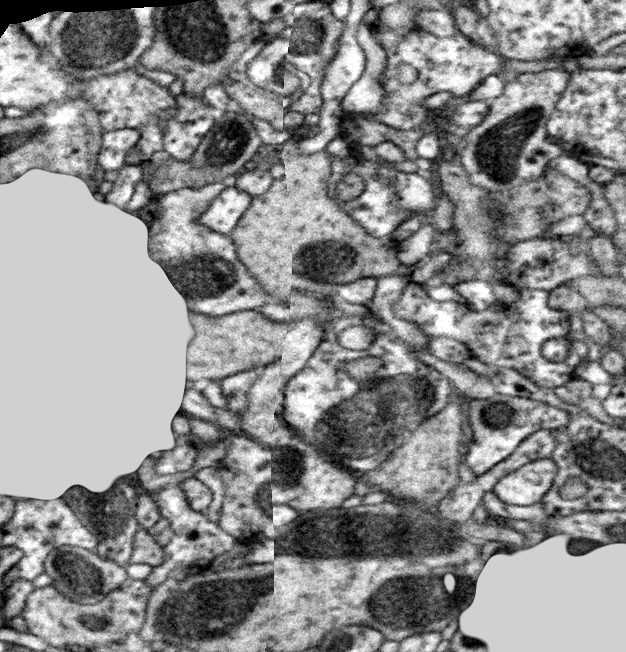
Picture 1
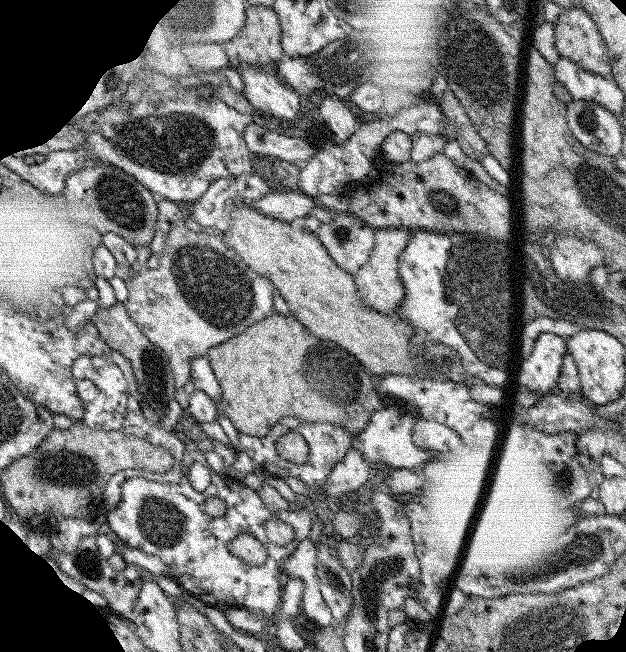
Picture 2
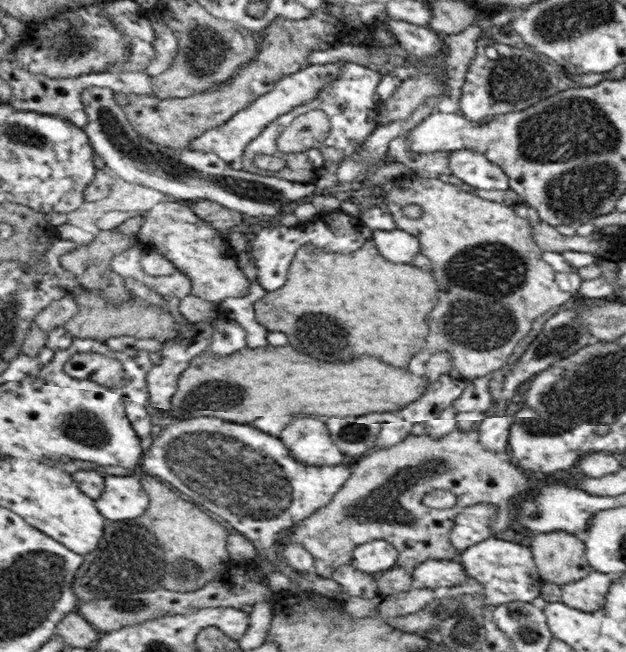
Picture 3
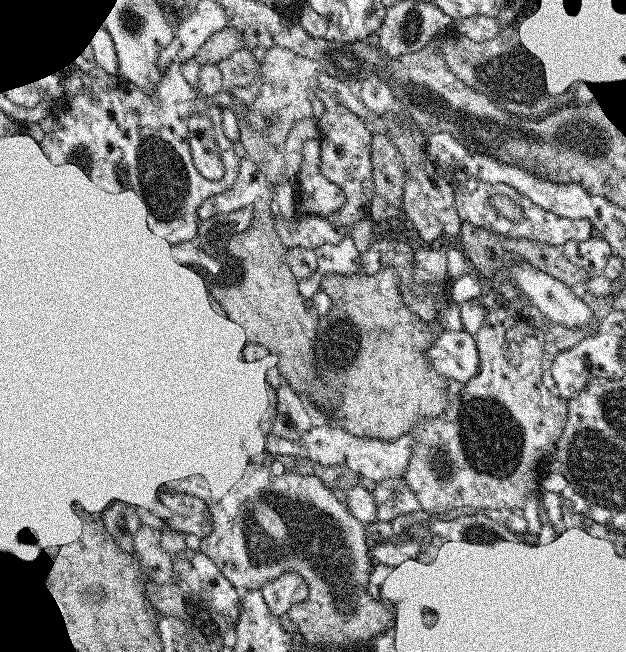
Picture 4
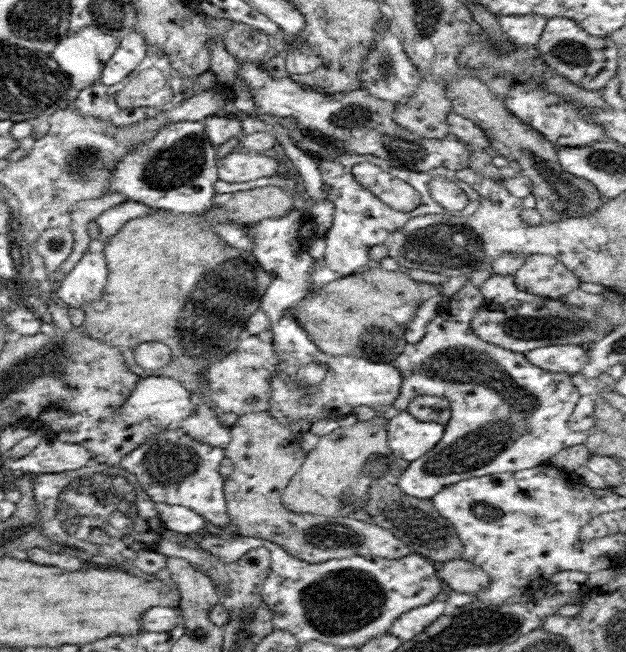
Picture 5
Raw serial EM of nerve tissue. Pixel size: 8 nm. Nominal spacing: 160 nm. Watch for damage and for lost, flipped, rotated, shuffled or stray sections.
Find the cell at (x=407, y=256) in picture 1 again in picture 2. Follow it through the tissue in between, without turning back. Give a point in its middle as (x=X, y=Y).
(x=390, y=574)

